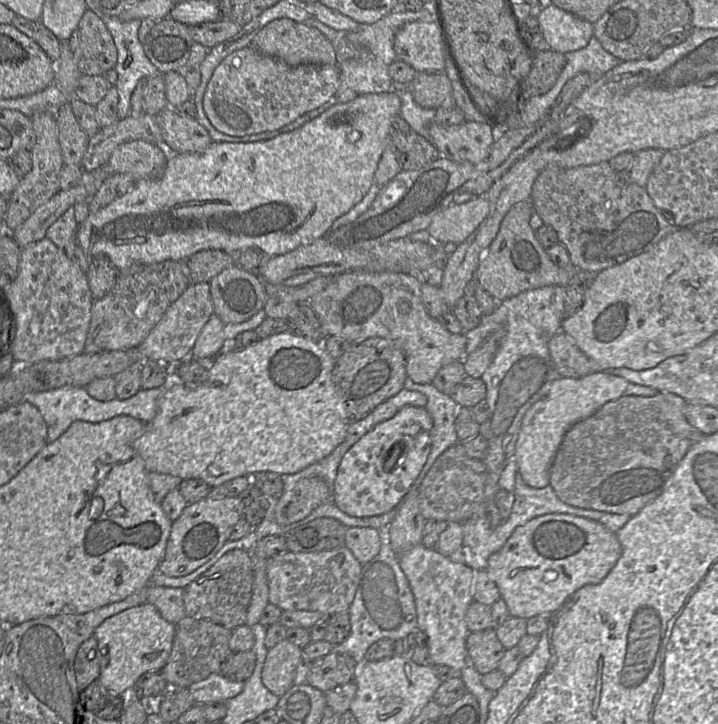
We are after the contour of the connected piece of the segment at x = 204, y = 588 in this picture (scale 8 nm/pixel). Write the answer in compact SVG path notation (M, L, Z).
M234 549L183 589L186 616L206 619L228 629L245 625L253 590L251 553Z

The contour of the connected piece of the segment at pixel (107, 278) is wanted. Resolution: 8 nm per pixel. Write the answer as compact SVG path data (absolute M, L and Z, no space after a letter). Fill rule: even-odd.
M106 256L91 257L87 271L89 289L94 300L107 295L115 286L119 271Z

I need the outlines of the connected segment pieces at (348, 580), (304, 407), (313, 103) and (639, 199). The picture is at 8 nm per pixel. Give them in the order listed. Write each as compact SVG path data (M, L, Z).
M345 545L321 552L279 554L268 559L269 603L282 611L312 611L325 616L347 612L356 594L361 568Z
M292 331L260 339L255 344L242 350L229 346L208 363L208 377L197 387L188 387L178 381L168 384L158 400L154 418L145 423L140 437L133 442L133 449L142 458L147 472L157 472L177 476L181 479L200 479L211 488L219 486L237 477L251 476L260 472L275 472L280 475L297 473L311 464L327 457L346 437L348 431L344 402L332 381L332 370L335 365L332 358L317 341L299 336Z
M248 46L229 54L215 68L204 93L203 108L218 131L246 136L282 128L326 103L338 87L338 65L292 67Z
M609 161L570 169L547 165L533 184L530 202L544 225L556 231L559 244L563 244L569 253L571 267L594 273L651 249L676 228L657 209L644 187L635 183L618 186L615 171L610 167Z

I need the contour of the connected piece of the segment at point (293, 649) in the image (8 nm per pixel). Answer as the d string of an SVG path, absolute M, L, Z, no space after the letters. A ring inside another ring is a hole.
M284 639L269 649L263 670L262 683L275 696L282 697L293 685L303 649Z

